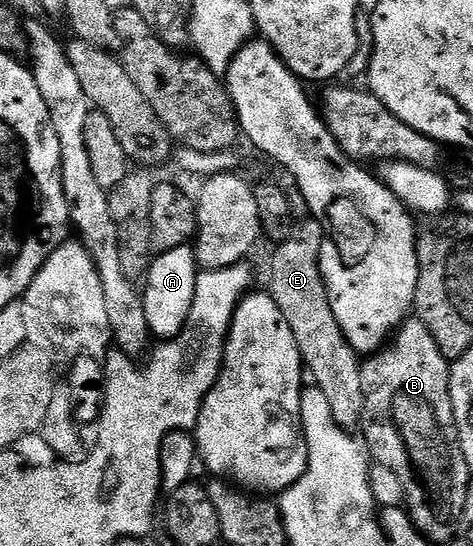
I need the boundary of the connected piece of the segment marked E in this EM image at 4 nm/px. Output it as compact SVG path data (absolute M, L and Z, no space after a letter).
M307 218L287 239L275 248L275 257L271 260L271 288L269 295L273 302L285 314L293 338L297 338L303 367L313 379L314 387L325 394L329 407L333 409L333 418L337 426L355 430L363 423L365 394L363 393L363 370L361 356L349 346L337 318L333 318L333 306L329 306L329 294L321 274L321 242L323 228L319 221Z

